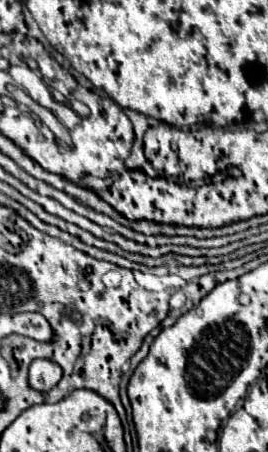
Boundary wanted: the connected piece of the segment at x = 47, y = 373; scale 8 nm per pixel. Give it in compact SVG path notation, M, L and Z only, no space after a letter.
M35 359L35 363L31 363L29 367L29 387L33 387L35 391L49 391L51 387L55 387L61 379L61 367L53 361L47 359Z

